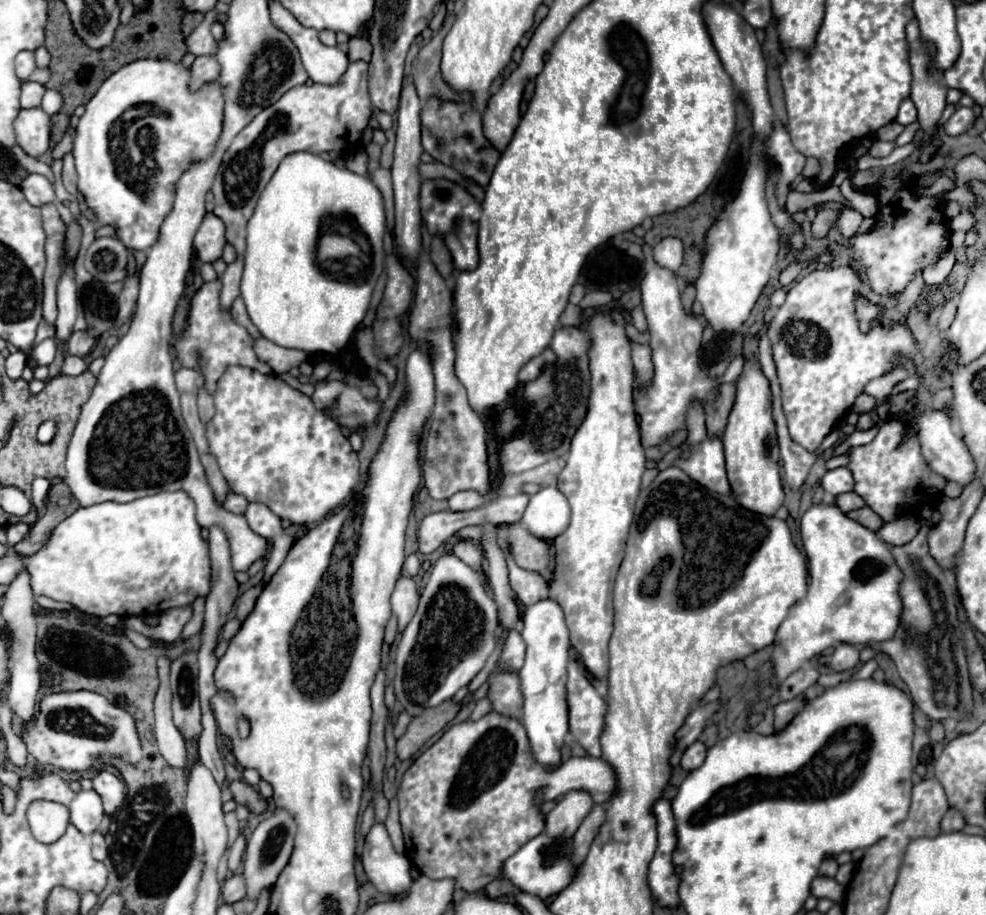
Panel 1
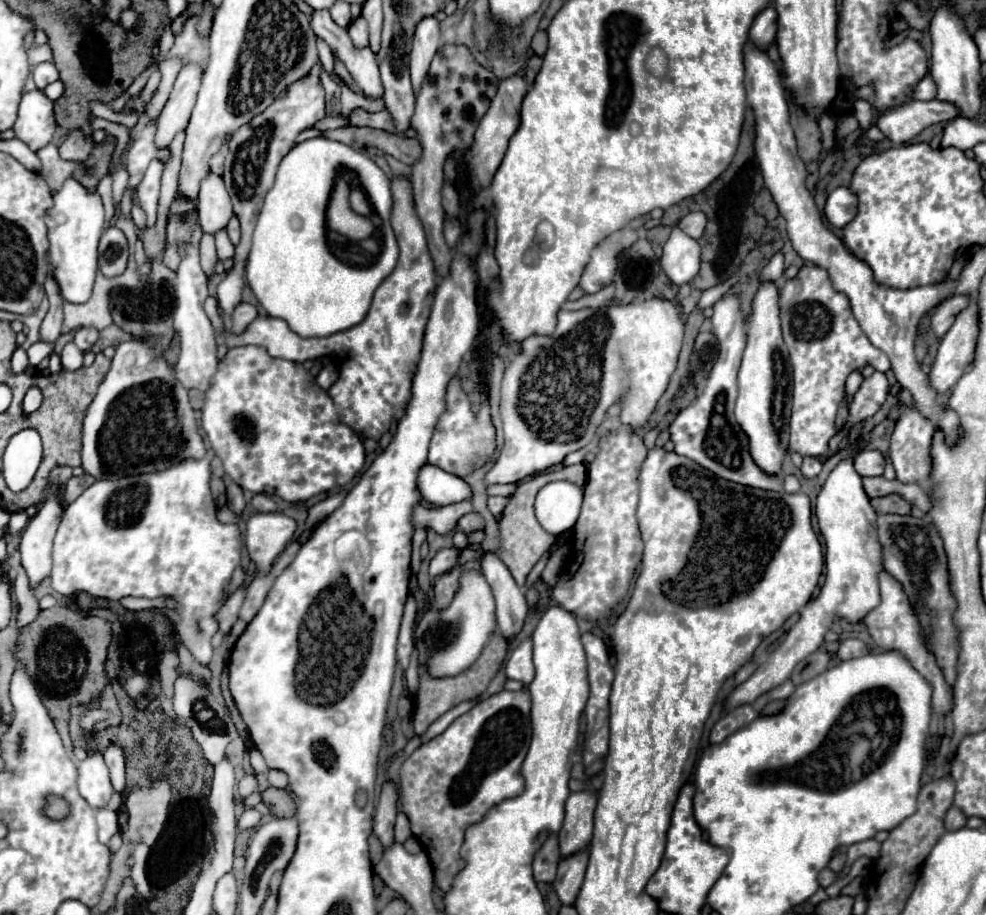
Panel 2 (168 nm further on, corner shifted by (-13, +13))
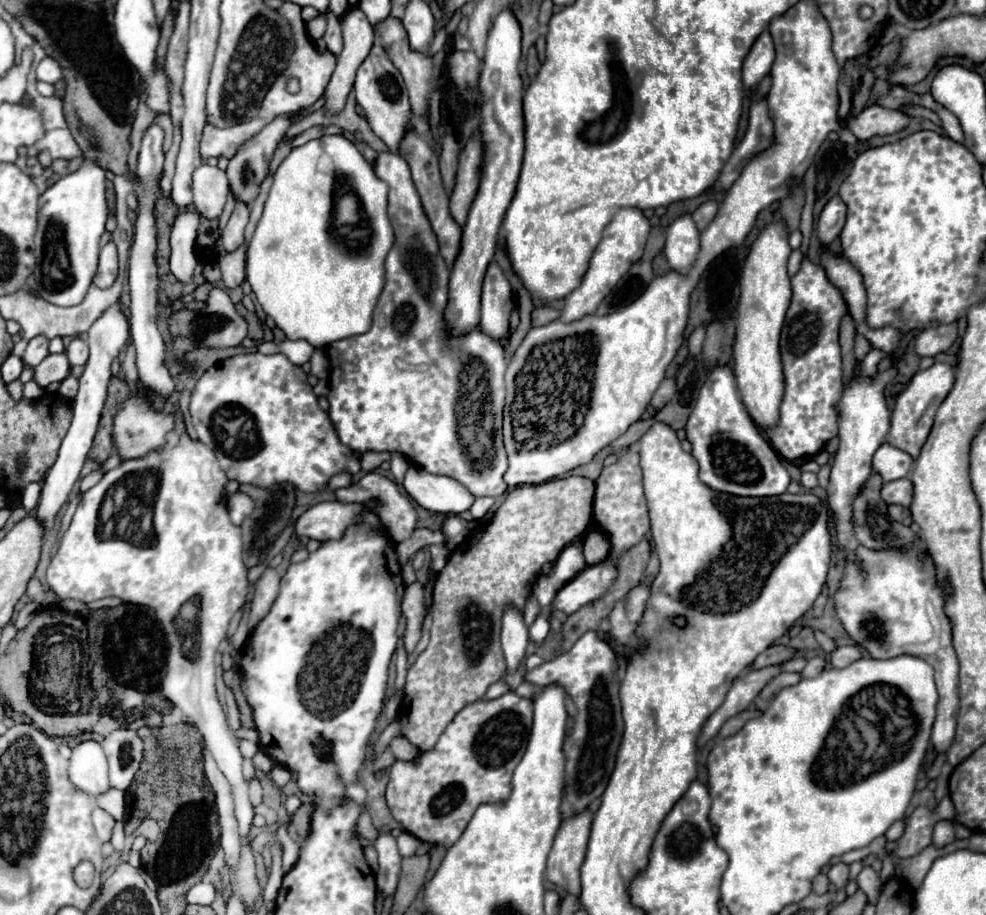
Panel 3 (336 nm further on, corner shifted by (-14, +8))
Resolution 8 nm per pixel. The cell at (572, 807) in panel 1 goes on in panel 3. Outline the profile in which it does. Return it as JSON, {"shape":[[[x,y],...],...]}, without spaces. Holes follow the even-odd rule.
{"shape":[[[585,810],[573,818],[563,820],[555,844],[551,848],[545,876],[555,886],[563,888],[567,894],[579,898],[581,894],[581,880],[579,868],[585,860],[587,842],[591,834],[591,812]]]}

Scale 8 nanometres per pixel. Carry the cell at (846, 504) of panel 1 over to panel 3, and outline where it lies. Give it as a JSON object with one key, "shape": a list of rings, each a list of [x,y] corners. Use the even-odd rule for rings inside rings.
{"shape":[[[901,478],[901,480],[893,480],[887,482],[881,490],[881,496],[887,504],[899,504],[899,506],[909,506],[911,498],[913,498],[913,484],[909,478]]]}

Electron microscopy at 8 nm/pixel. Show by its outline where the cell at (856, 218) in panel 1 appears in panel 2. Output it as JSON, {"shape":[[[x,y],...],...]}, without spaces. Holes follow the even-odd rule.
{"shape":[[[838,187],[830,193],[824,213],[830,225],[846,227],[846,223],[850,223],[850,219],[854,219],[858,213],[858,197],[850,189]]]}

